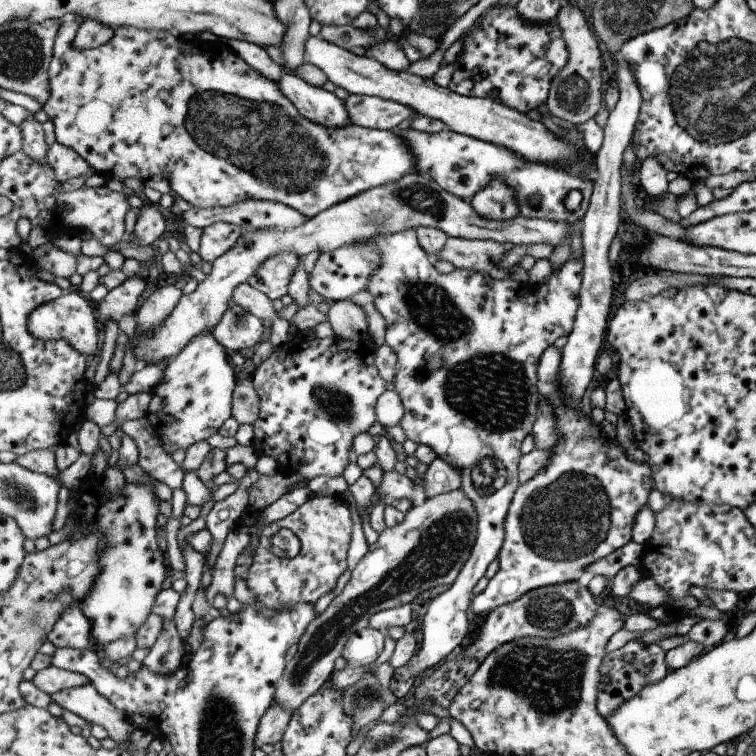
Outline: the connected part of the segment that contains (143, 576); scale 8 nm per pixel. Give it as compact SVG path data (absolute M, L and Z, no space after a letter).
M89 474L80 490L72 491L77 504L69 518L77 524L75 531L65 540L79 540L87 534L101 530L107 538L107 548L99 558L101 574L97 576L93 590L81 602L81 610L92 621L92 636L101 648L115 640L137 637L138 631L152 615L157 595L163 589L165 578L171 575L165 550L159 548L157 516L159 502L157 481L155 484L129 484L125 481L118 491L108 491L100 481L102 475Z

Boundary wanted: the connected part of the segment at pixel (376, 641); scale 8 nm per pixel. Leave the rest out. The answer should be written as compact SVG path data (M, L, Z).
M364 628L353 635L344 650L343 658L351 668L363 668L373 664L385 648L386 632Z

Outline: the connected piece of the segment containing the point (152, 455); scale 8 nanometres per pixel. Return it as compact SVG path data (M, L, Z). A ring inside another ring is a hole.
M147 417L141 420L125 422L121 429L124 433L135 438L141 451L139 465L144 466L147 472L163 484L167 484L172 491L183 490L183 474L185 470L163 450L163 443Z

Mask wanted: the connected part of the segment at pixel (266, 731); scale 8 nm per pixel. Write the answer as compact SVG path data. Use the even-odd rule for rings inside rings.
M279 704L272 706L261 719L260 727L257 730L255 748L260 748L264 744L272 745L275 742L282 742L291 718L291 710L285 710Z

